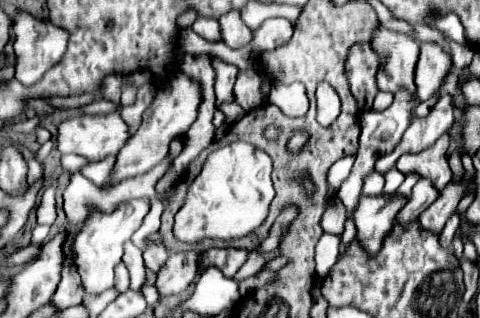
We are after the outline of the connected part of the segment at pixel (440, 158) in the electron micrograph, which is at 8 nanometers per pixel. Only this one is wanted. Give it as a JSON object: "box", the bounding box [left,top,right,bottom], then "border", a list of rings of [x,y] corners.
{"box":[397,134,451,192],"border":[[[443,134],[433,146],[417,154],[403,154],[397,160],[397,170],[403,174],[417,174],[419,178],[427,178],[441,192],[451,182],[451,168],[447,164],[449,150],[449,134]]]}

